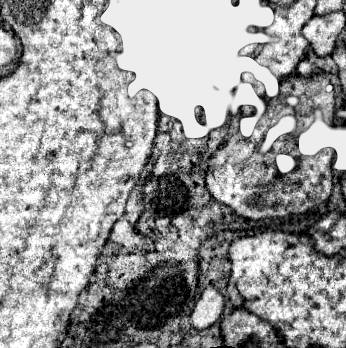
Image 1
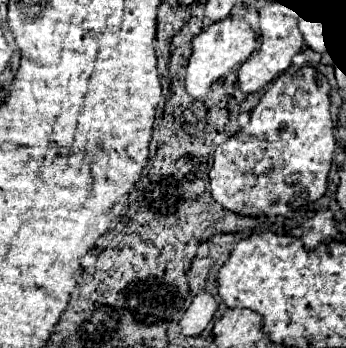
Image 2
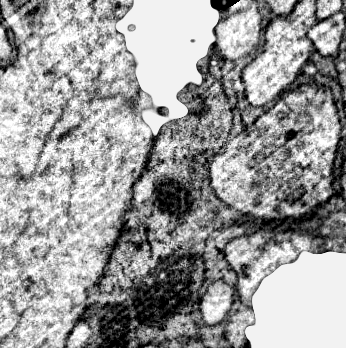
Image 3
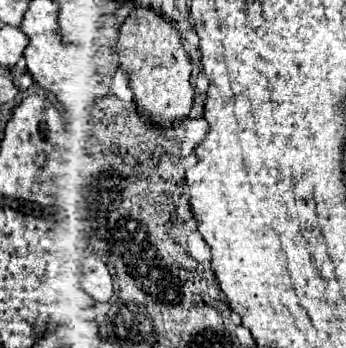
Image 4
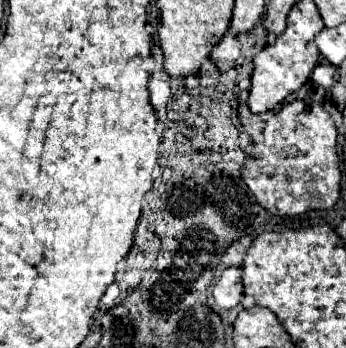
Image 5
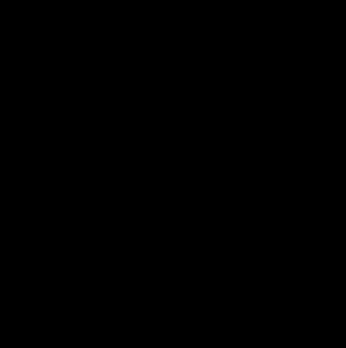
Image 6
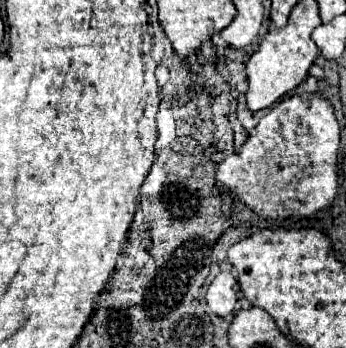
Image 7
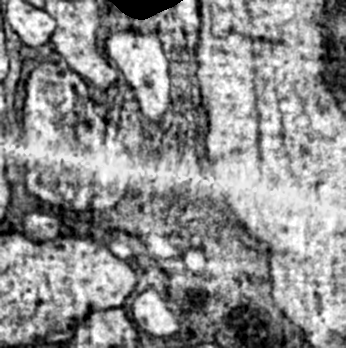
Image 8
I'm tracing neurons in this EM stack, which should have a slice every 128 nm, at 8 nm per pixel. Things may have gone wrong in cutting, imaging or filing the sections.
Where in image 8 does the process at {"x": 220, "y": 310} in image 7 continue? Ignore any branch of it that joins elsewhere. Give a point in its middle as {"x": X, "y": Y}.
{"x": 151, "y": 311}

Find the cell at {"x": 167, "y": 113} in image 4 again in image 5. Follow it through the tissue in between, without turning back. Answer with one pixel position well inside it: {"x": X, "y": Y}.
{"x": 195, "y": 10}

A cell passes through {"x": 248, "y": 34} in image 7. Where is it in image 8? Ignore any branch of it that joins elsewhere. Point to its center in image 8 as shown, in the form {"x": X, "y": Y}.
{"x": 145, "y": 69}

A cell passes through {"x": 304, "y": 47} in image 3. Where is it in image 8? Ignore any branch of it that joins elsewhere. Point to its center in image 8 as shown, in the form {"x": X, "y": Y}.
{"x": 76, "y": 20}

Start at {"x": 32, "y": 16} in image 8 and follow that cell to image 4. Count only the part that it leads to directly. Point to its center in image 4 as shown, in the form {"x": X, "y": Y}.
{"x": 2, "y": 44}

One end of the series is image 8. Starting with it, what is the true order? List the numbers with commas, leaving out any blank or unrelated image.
8, 2, 1, 3, 7, 5, 4

